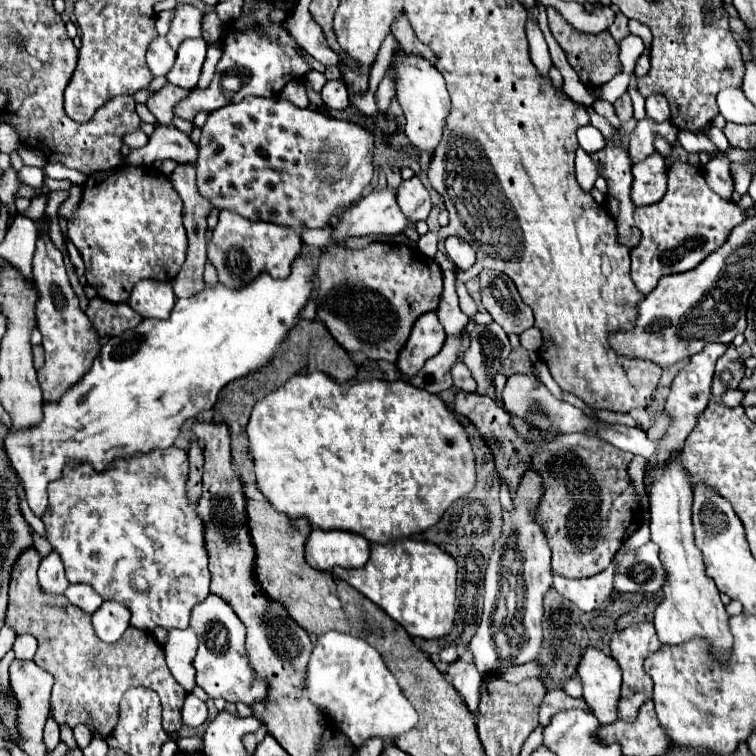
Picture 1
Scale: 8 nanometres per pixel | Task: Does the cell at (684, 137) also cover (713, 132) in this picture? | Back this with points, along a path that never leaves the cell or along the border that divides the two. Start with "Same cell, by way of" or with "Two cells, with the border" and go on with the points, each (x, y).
Two cells, with the border (705, 132), (712, 143), (722, 152)

